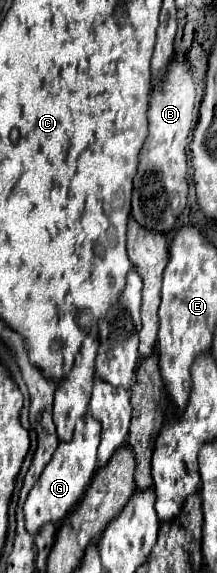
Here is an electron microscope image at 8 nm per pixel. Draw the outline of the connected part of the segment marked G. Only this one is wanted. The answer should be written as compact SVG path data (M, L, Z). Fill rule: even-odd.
M87 415L87 421L83 425L75 427L75 437L67 443L59 443L57 451L53 453L53 459L49 461L47 469L41 473L39 481L29 491L29 497L25 501L25 525L29 533L39 533L43 525L53 523L59 525L79 503L81 495L85 493L87 485L91 483L95 471L97 471L97 447L99 447L99 421L95 421L91 415Z

